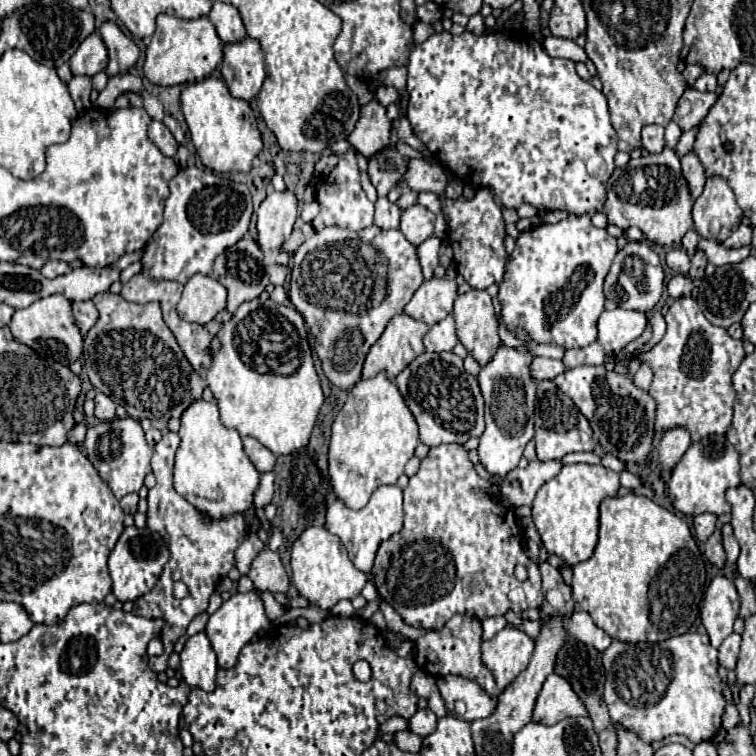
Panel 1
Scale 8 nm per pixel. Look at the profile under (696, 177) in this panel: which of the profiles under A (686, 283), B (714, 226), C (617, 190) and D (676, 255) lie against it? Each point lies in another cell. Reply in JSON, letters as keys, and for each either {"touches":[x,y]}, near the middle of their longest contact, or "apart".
{"A":"apart","B":{"touches":[703,188]},"C":{"touches":[685,179]},"D":"apart"}

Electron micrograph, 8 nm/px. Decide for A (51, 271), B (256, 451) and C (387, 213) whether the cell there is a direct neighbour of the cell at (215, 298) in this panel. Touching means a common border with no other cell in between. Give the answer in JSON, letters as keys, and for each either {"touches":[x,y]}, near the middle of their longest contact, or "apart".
{"A":"apart","B":"apart","C":"apart"}

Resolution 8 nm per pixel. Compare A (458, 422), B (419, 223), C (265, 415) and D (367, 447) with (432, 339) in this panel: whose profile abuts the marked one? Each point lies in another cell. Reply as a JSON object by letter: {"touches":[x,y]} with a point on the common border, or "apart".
{"A":{"touches":[438,352]},"B":"apart","C":"apart","D":"apart"}

